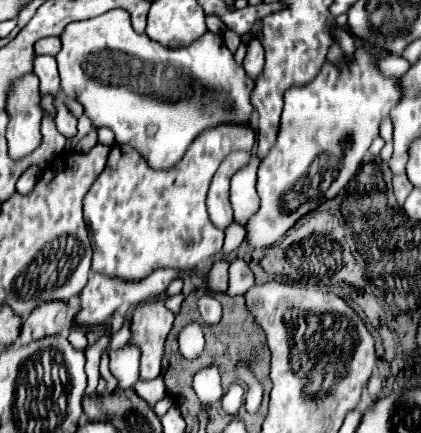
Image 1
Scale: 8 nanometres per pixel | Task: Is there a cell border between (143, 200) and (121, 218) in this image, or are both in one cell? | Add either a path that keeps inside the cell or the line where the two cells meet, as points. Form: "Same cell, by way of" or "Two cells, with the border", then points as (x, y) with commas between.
Same cell, by way of (131, 204)

